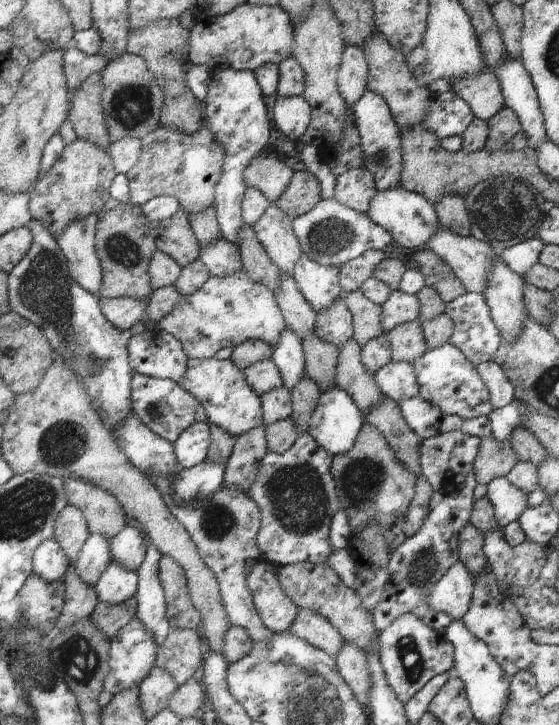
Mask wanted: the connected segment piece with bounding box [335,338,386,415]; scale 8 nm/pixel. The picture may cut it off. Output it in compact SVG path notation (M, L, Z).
M353 338L338 348L335 384L348 392L362 415L386 399L375 377L362 363L362 348Z

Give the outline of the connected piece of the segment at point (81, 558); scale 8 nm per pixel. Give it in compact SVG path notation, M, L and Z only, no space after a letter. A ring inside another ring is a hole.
M94 532L86 538L74 562L76 574L90 586L95 586L111 558L109 539L100 532Z

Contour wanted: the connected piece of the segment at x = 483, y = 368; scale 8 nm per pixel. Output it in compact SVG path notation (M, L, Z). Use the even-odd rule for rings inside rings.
M489 361L480 364L476 370L480 374L480 380L490 392L490 404L493 409L503 408L515 400L515 389L498 364Z

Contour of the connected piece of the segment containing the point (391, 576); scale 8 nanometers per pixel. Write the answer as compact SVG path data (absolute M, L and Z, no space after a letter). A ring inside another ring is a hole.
M464 430L440 434L421 442L419 464L421 473L432 486L433 494L428 504L428 516L423 520L419 532L407 537L391 553L388 564L388 583L380 596L378 606L372 610L373 624L380 634L398 616L411 613L418 616L426 626L442 635L451 619L444 612L436 612L428 606L428 592L434 590L434 584L444 577L450 566L458 560L458 532L468 524L474 490L478 484L474 475L473 463L480 448L481 439L466 434Z

